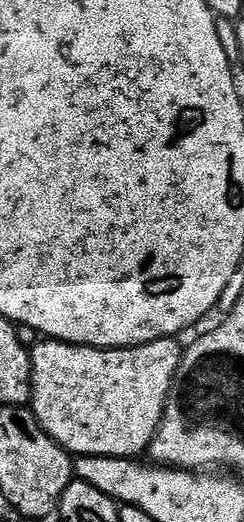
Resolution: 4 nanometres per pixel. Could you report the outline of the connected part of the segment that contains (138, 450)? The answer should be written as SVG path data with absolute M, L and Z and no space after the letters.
M177 337L161 338L143 346L128 346L121 350L103 350L97 346L73 346L70 342L39 341L30 350L30 379L32 380L32 409L43 428L43 432L47 433L52 440L58 442L63 449L74 456L90 454L92 456L137 459L142 454L145 455L149 451L151 440L158 435L158 425L162 423L162 417L166 411L166 401L170 395L170 389L174 383L179 364L182 362L184 348L178 342Z

